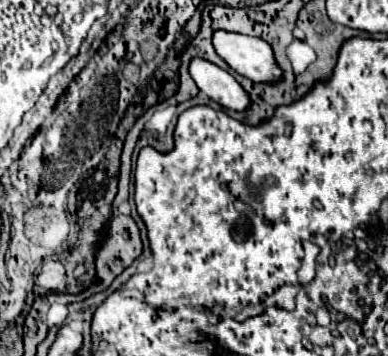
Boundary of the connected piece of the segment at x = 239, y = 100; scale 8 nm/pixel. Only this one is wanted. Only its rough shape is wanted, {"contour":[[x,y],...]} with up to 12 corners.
{"contour":[[201,57],[189,75],[221,107],[243,111],[249,97],[215,63]]}

